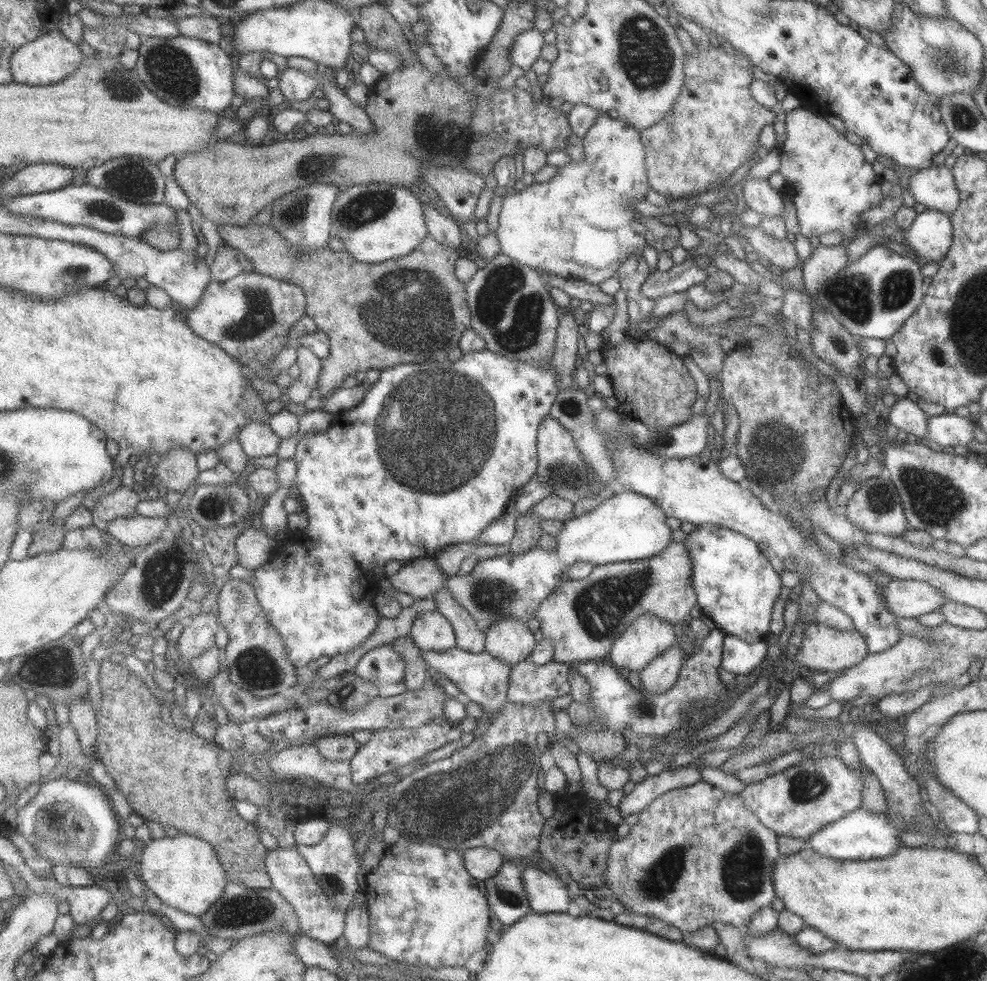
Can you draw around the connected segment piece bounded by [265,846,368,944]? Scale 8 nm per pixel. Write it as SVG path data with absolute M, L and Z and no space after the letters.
M281 847L267 852L267 871L271 875L274 887L294 906L301 920L300 931L310 938L331 944L337 938L344 936L346 930L347 912L357 906L368 906L367 893L364 890L355 895L353 903L345 909L333 905L331 898L325 894L325 889L317 882L317 877L307 859L295 847Z

